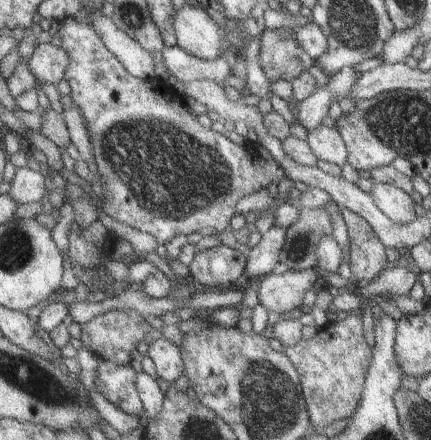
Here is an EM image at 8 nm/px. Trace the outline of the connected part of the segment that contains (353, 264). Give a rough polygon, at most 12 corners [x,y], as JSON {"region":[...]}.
{"region":[[339,212],[356,284],[383,271],[386,248],[364,218]]}

